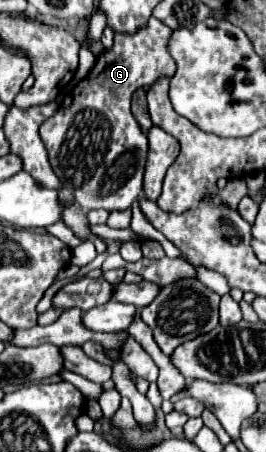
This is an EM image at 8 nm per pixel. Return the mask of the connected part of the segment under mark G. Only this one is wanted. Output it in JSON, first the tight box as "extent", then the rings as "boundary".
{"extent":[40,16,176,210],"boundary":[[[150,16],[148,24],[134,34],[116,34],[114,46],[96,58],[90,74],[62,100],[56,116],[40,126],[56,176],[84,210],[126,210],[142,194],[148,138],[132,116],[130,98],[136,88],[174,76],[176,64],[166,48],[170,32]]]}

